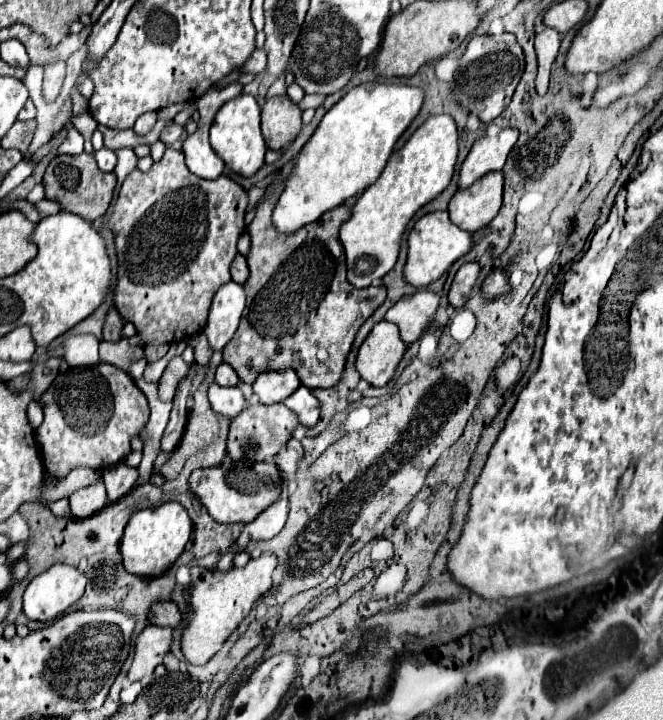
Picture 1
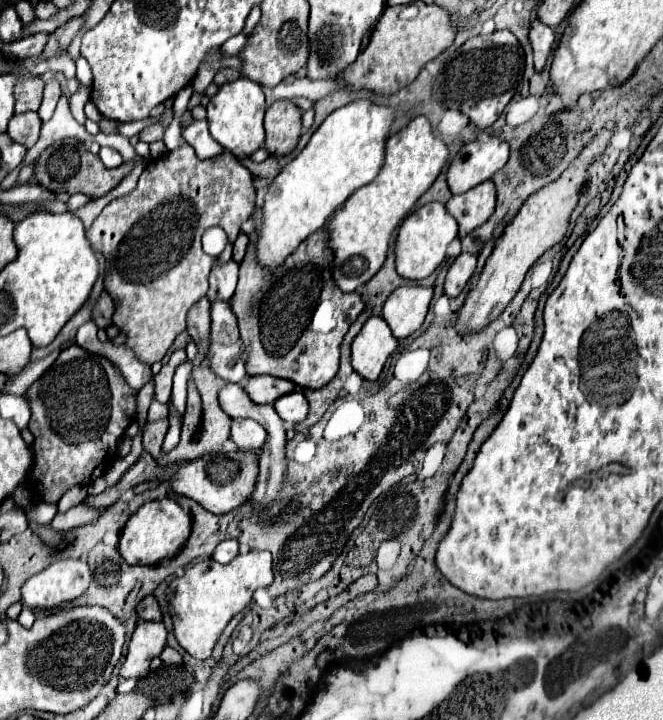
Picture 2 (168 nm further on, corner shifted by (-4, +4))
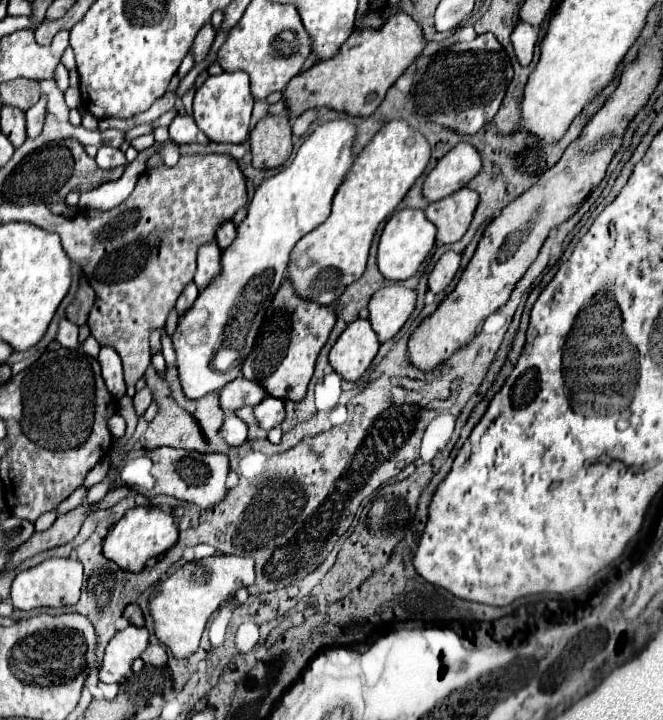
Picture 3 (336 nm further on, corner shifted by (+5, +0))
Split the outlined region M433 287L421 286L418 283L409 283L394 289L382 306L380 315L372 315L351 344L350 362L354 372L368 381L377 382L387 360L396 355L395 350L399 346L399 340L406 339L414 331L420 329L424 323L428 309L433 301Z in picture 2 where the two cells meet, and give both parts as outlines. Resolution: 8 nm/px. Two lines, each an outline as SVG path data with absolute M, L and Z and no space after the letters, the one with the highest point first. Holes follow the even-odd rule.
M409 283L394 289L382 306L380 314L390 326L392 336L406 339L424 323L433 301L433 287Z
M372 315L352 340L350 362L354 372L377 382L387 360L396 355L398 343L383 317Z

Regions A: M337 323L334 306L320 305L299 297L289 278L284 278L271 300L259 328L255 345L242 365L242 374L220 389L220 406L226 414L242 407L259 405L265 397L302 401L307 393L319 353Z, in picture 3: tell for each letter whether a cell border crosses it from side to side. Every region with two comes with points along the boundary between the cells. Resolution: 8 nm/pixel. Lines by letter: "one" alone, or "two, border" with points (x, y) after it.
A: two, border (242, 373), (249, 380), (258, 382), (268, 395)

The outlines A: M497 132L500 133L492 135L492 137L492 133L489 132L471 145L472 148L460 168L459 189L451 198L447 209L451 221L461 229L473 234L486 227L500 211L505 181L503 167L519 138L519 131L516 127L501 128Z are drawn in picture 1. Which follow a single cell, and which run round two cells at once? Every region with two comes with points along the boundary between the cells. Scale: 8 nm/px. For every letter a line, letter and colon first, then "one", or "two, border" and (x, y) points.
A: two, border (502, 170), (486, 172), (468, 186), (459, 188)

